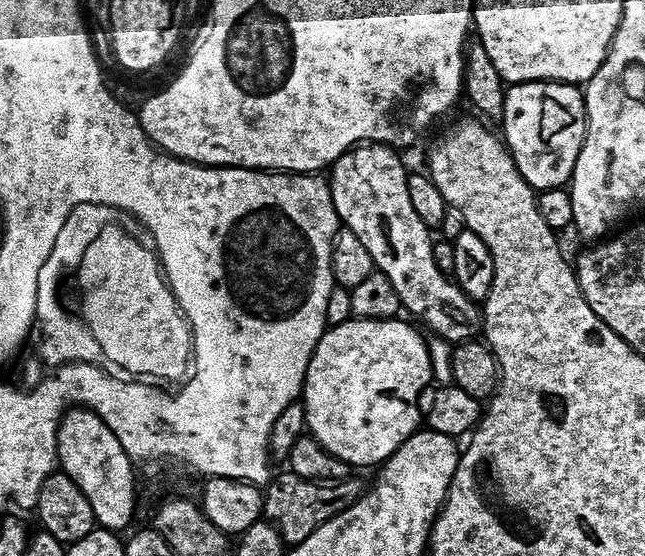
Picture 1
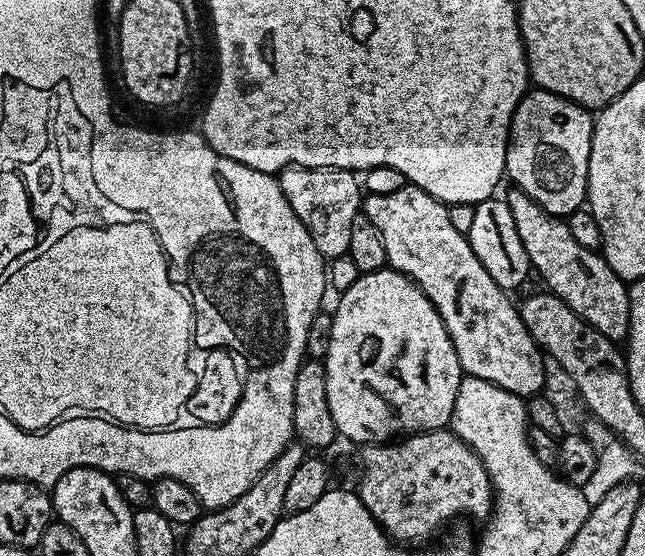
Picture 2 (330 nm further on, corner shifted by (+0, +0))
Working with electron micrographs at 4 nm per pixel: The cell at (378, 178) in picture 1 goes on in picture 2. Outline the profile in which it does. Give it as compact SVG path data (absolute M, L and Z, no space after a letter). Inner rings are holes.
M405 183L402 190L394 190L394 194L368 194L362 200L362 215L370 218L374 226L382 234L382 242L386 246L388 267L414 281L422 294L430 298L430 302L438 310L450 338L454 342L454 350L458 354L461 373L482 378L486 382L494 382L502 386L502 390L510 390L521 398L532 398L543 393L544 364L546 360L538 351L536 343L520 317L520 309L507 291L486 274L486 266L478 262L474 250L470 246L467 235L454 230L450 222L448 205L436 200L426 190L414 184Z

